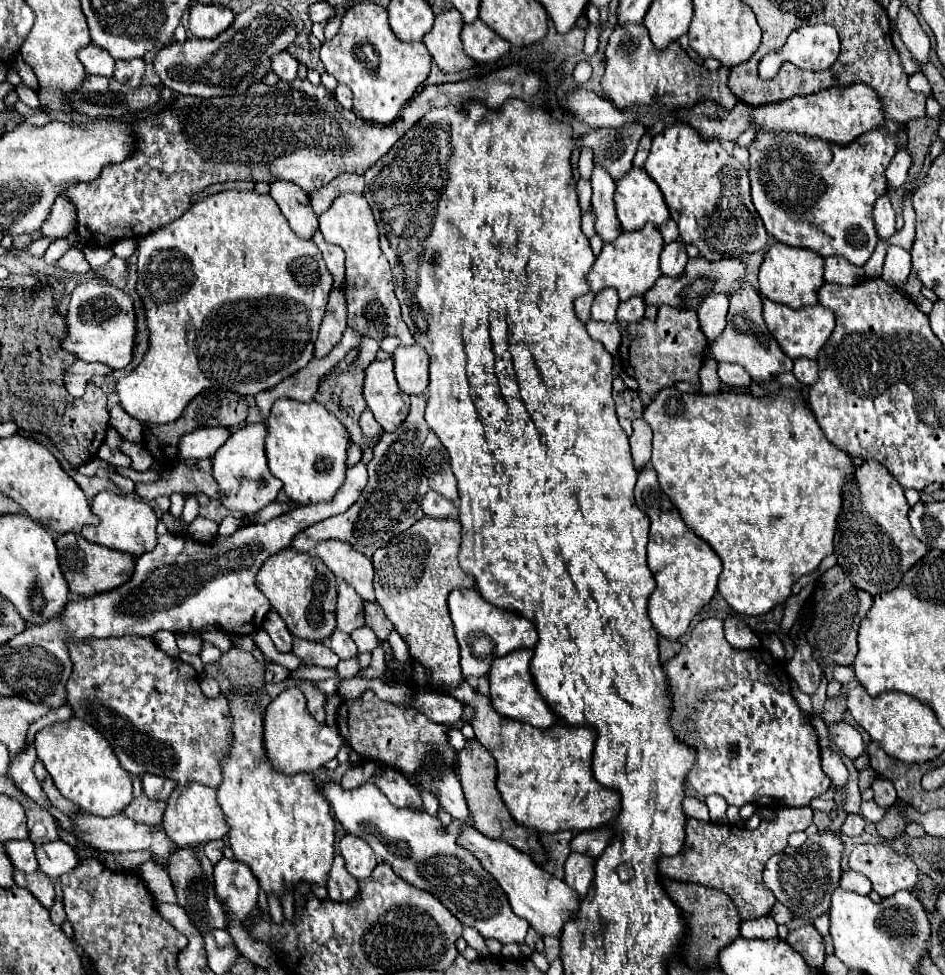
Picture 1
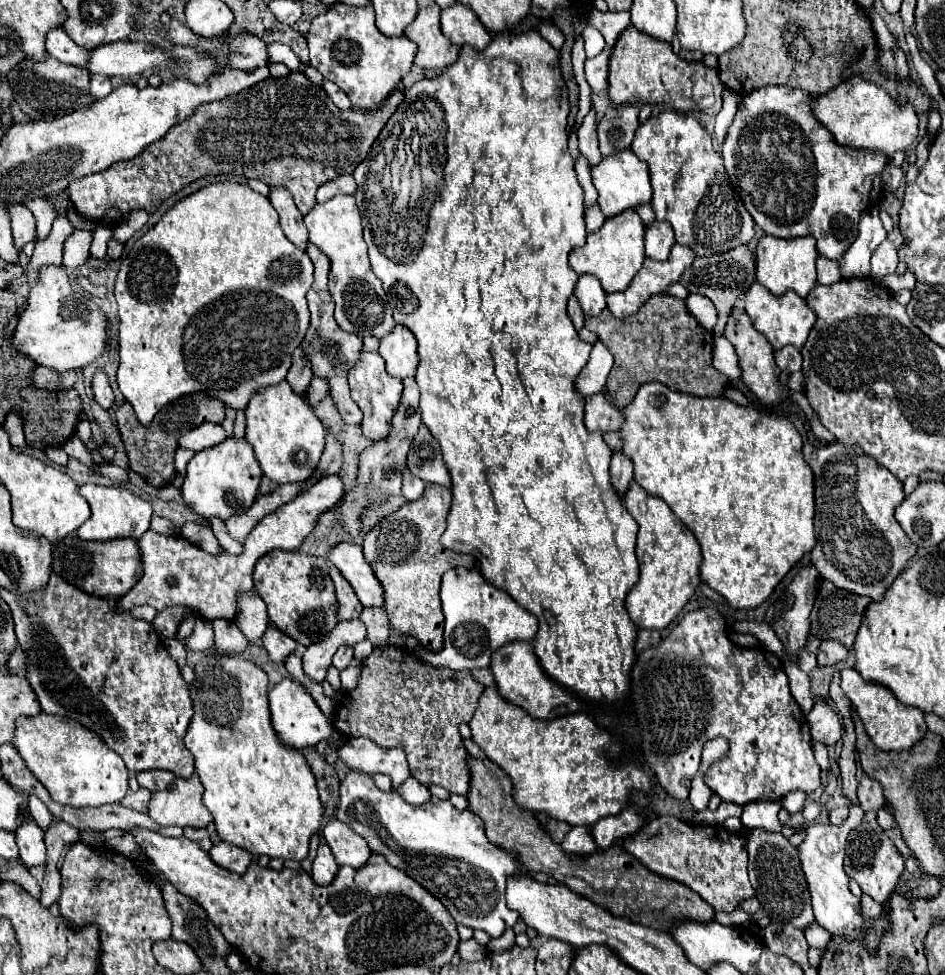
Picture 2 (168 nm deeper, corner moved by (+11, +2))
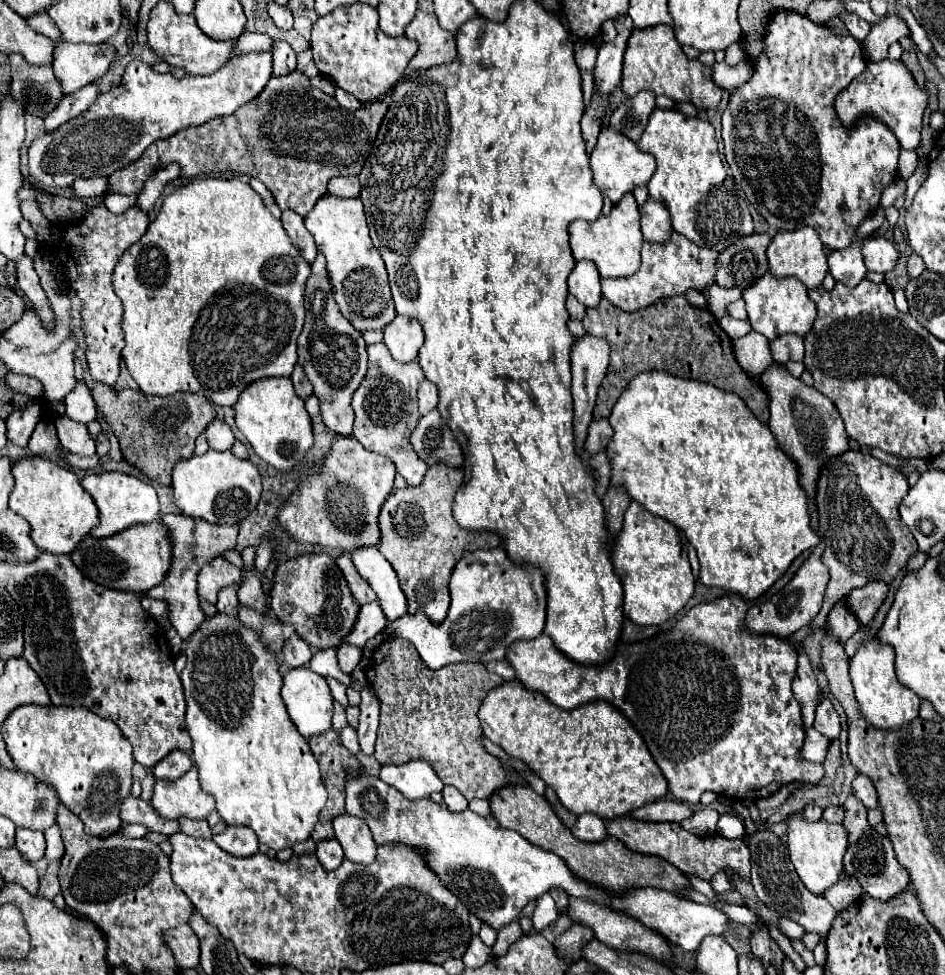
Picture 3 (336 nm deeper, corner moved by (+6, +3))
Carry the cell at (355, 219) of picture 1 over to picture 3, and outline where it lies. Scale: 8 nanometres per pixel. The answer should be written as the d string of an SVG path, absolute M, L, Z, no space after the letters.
M323 195L313 211L305 217L305 227L311 231L317 249L327 259L333 297L343 317L347 317L347 321L361 333L367 329L387 327L397 317L397 313L389 291L385 263L371 243L361 201L357 197L343 199L335 195Z

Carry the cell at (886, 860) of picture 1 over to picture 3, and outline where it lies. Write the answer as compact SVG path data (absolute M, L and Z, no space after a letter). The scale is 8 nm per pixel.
M873 827L867 829L867 833L863 833L863 837L857 843L849 845L843 863L847 875L859 879L863 891L873 899L887 901L897 893L901 893L903 889L907 889L909 885L909 873L903 869L903 865L899 865L891 841L887 837L881 837Z

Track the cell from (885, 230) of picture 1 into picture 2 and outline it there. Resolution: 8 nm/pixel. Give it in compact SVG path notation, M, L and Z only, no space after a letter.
M868 208L858 226L858 238L838 260L842 278L868 278L870 276L870 256L880 242L886 240L886 230L878 218L878 208Z

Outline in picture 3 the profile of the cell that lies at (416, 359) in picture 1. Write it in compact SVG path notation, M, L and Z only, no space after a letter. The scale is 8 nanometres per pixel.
M397 315L395 321L385 327L385 345L395 361L417 361L419 347L423 345L423 329L419 321Z

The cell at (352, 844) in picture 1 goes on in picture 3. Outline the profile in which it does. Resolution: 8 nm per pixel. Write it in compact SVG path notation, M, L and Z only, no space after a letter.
M345 813L335 817L333 829L335 829L335 839L341 843L343 853L349 861L367 865L375 859L377 843L373 841L371 831L363 819Z

